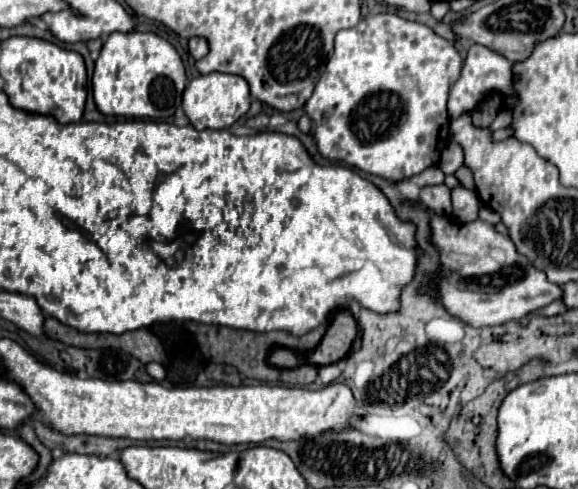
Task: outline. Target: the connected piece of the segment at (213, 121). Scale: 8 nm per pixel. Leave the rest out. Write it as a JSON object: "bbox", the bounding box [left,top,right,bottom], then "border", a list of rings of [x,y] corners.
{"bbox":[182,72,250,130],"border":[[[210,72],[210,74],[198,76],[186,86],[184,98],[182,98],[182,108],[184,108],[184,114],[188,116],[190,124],[196,130],[230,128],[250,108],[248,82],[242,76],[222,74],[222,72]]]}

